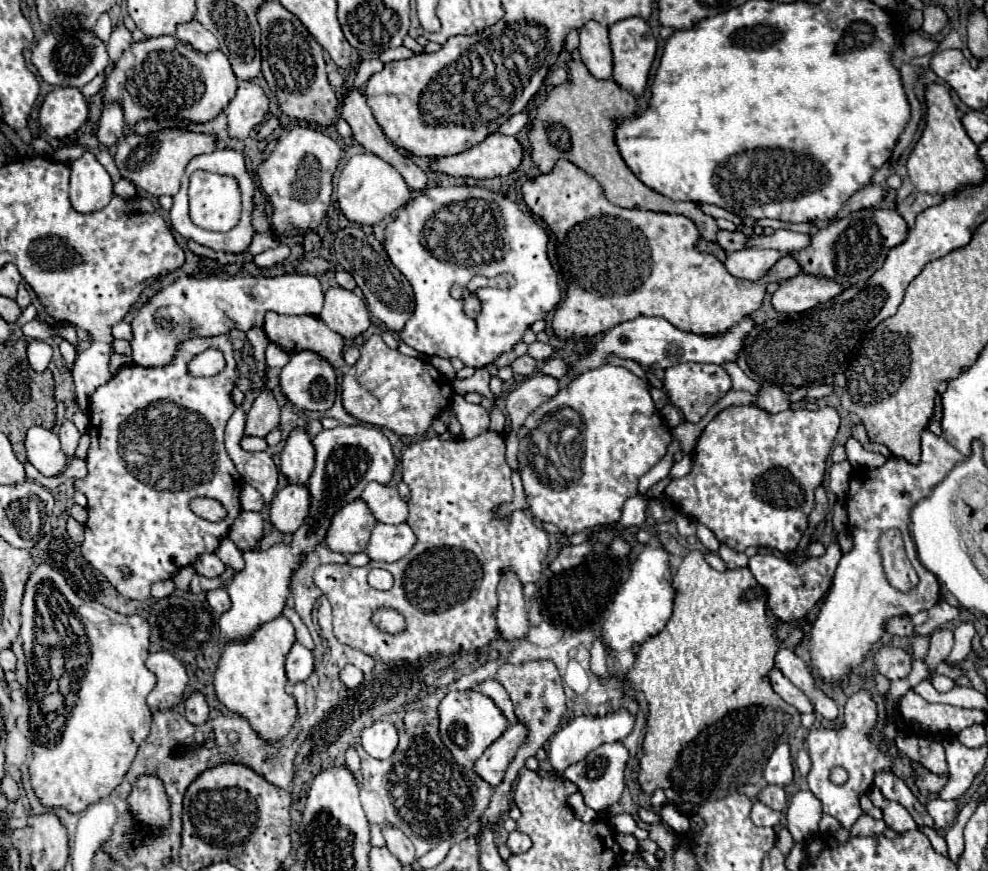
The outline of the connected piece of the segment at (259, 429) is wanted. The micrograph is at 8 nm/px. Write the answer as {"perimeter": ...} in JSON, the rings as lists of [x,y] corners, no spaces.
{"perimeter":[[[263,390],[261,396],[253,402],[251,412],[247,414],[247,436],[267,436],[273,428],[279,426],[279,406],[271,392]]]}

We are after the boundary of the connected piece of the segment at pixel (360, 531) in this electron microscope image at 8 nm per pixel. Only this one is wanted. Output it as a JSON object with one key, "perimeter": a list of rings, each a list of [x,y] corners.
{"perimeter":[[[357,498],[353,504],[345,504],[345,508],[337,510],[333,516],[329,532],[325,536],[325,544],[333,552],[341,552],[345,556],[355,552],[365,552],[369,546],[369,532],[375,528],[377,520],[369,506]]]}

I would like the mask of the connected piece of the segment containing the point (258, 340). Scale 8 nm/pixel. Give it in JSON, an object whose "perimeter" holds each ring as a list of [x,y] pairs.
{"perimeter":[[[251,328],[249,332],[247,332],[247,340],[249,340],[249,344],[253,346],[253,352],[255,352],[255,360],[257,360],[257,368],[259,368],[259,372],[263,374],[263,370],[265,370],[265,346],[267,346],[267,336],[265,336],[265,332],[263,332],[263,328]]]}

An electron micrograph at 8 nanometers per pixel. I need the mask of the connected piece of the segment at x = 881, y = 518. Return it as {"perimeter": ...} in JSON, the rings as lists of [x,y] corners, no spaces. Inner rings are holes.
{"perimeter":[[[925,430],[923,436],[921,436],[921,462],[917,466],[905,462],[903,458],[899,460],[887,460],[885,466],[881,468],[875,468],[875,470],[861,470],[857,472],[851,482],[849,482],[849,494],[847,494],[847,516],[849,516],[849,532],[853,536],[853,548],[851,552],[843,554],[837,570],[835,570],[835,576],[833,576],[833,584],[831,584],[831,590],[829,590],[829,596],[819,612],[819,616],[815,618],[813,626],[811,626],[811,664],[813,664],[813,670],[817,674],[819,680],[823,680],[825,684],[835,684],[839,680],[845,680],[851,670],[855,666],[859,666],[867,652],[871,650],[871,646],[875,642],[879,642],[879,638],[883,636],[885,628],[885,620],[893,618],[893,616],[913,616],[921,610],[929,610],[933,604],[937,604],[939,600],[939,582],[935,578],[935,574],[931,574],[917,558],[917,550],[915,550],[915,544],[909,536],[909,510],[921,500],[925,498],[949,472],[955,464],[963,462],[965,456],[961,456],[961,452],[957,452],[943,436],[935,436],[931,430]],[[889,528],[897,528],[901,530],[903,534],[903,540],[905,540],[905,550],[907,550],[907,556],[909,560],[913,562],[913,568],[917,570],[919,574],[919,584],[909,590],[909,592],[901,592],[897,588],[893,588],[885,574],[883,574],[883,564],[881,564],[881,554],[879,554],[879,538],[885,530]]]}

